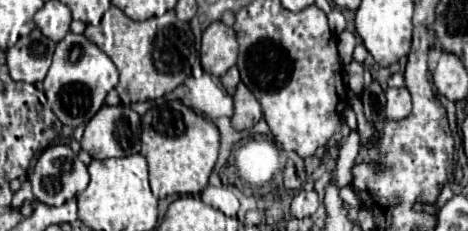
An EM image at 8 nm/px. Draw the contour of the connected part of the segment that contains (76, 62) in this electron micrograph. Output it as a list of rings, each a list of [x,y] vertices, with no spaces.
[[[68,32],[56,46],[52,66],[44,78],[44,94],[48,106],[66,126],[84,126],[104,104],[106,94],[118,84],[118,70],[114,62],[86,36]]]

